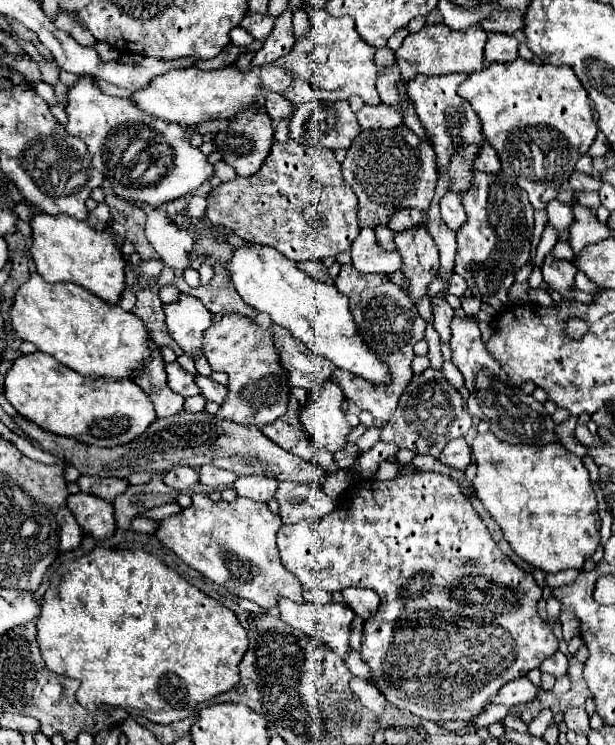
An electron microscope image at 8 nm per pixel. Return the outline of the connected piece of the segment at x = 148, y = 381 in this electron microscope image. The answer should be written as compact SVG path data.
M153 344L153 360L149 360L149 364L145 364L145 372L141 370L137 374L137 384L141 386L141 390L147 392L147 398L153 402L155 406L155 414L159 418L167 418L173 416L177 412L183 412L183 404L185 398L173 394L173 390L167 386L167 374L165 374L165 362L161 358L159 348Z

